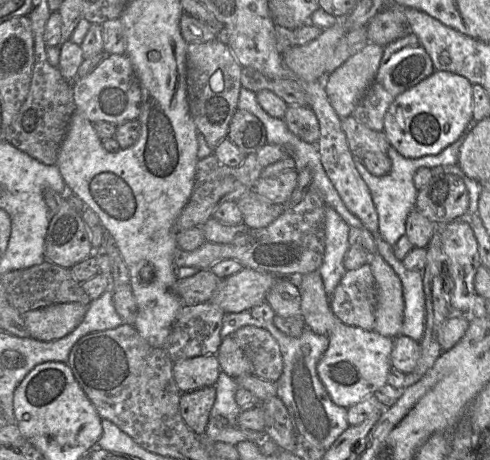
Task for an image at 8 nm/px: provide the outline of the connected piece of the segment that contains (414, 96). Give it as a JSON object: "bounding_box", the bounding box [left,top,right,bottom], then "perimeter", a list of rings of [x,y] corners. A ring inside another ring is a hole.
{"bounding_box":[384,70,473,158],"perimeter":[[[434,70],[413,87],[396,96],[384,116],[384,129],[390,145],[401,155],[418,158],[435,155],[455,142],[473,118],[471,82],[449,71]]]}

